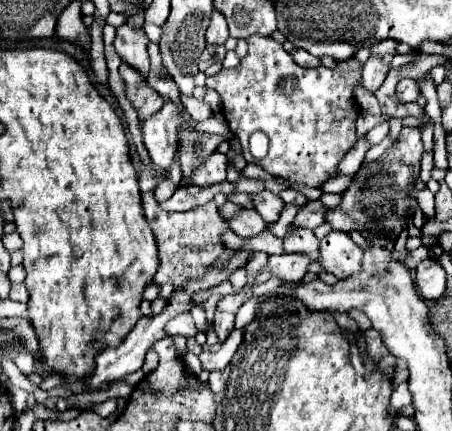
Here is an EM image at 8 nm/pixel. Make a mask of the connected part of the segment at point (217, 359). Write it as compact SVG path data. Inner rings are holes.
M232 330L232 334L226 338L226 342L222 344L222 348L216 354L204 350L200 354L204 370L208 370L208 372L212 372L212 370L224 370L228 366L230 358L234 356L234 352L238 350L240 342L242 342L242 330Z

